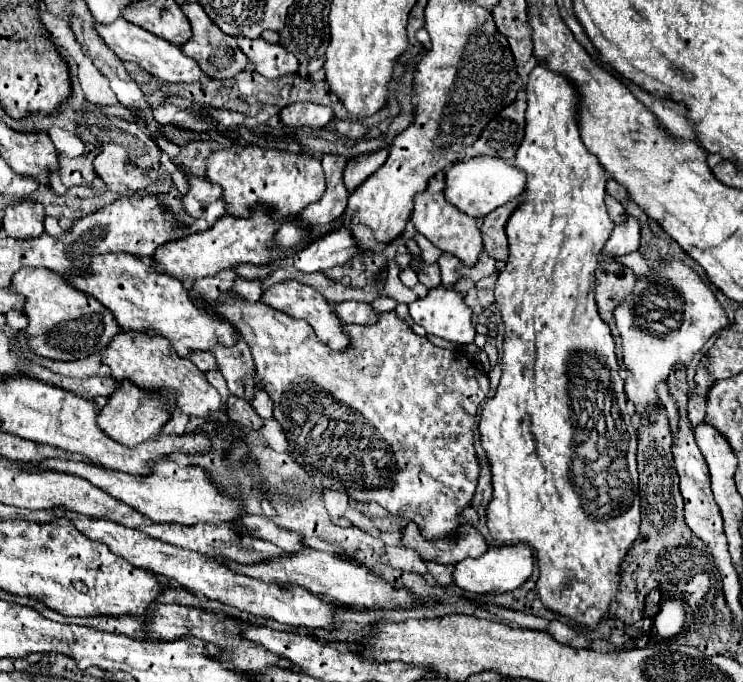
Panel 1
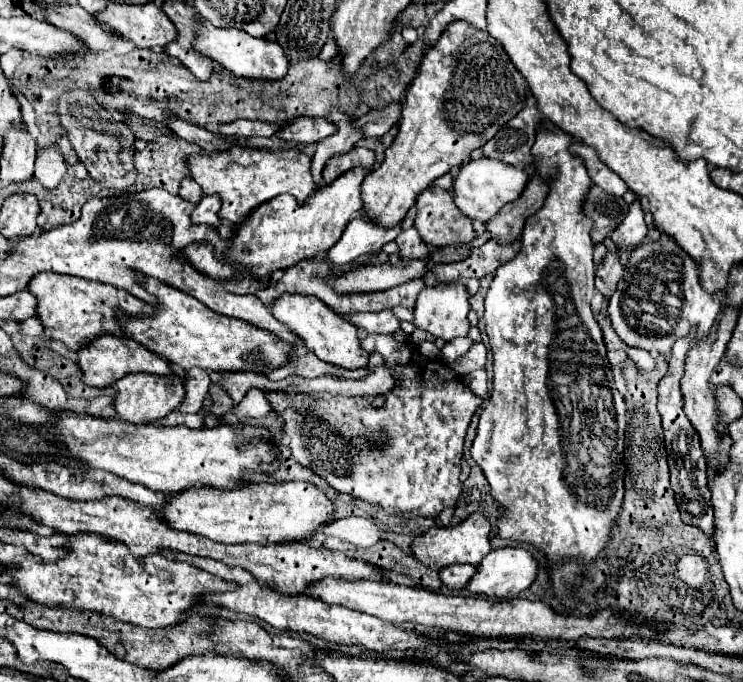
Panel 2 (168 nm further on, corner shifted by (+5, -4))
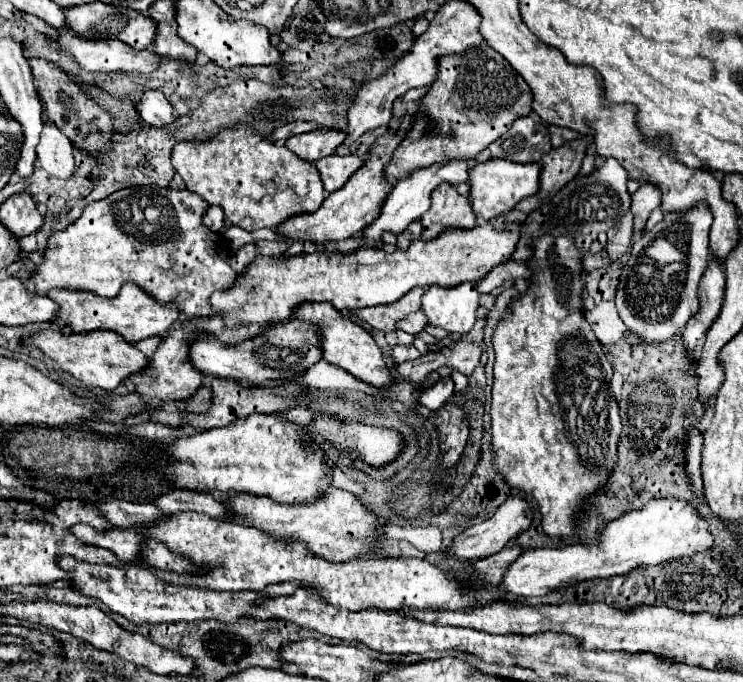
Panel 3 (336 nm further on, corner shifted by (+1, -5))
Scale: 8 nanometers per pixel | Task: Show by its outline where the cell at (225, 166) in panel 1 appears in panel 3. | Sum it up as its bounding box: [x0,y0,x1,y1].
[172,126,324,232]

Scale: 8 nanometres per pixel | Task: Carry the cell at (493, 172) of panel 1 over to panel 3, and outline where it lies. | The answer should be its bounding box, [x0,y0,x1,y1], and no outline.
[470,158,540,222]

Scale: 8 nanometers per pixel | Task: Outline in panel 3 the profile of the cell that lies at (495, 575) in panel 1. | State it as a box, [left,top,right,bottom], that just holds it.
[500,498,714,596]

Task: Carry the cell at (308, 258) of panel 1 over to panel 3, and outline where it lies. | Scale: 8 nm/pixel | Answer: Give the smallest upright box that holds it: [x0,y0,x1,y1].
[362,160,476,244]

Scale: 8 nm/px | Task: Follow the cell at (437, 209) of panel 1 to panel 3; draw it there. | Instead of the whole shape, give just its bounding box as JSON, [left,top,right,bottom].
[422,184,476,240]

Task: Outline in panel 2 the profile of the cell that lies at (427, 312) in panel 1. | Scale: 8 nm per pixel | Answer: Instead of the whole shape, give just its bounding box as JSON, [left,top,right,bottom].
[414,281,470,341]

